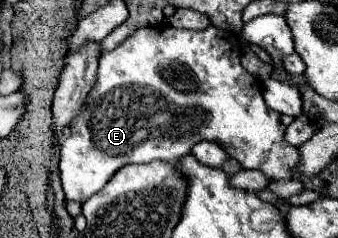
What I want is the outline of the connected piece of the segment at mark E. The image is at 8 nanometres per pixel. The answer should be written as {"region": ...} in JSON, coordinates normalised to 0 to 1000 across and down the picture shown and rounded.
{"region":[[[497,101],[414,118],[355,193],[314,218],[296,244],[284,353],[207,513],[213,563],[178,597],[178,748],[195,840],[254,849],[361,697],[438,689],[450,672],[515,681],[598,588],[651,605],[722,706],[775,714],[799,756],[864,748],[882,630],[840,597],[846,529],[834,529],[828,479],[781,437],[769,345],[710,269],[710,218],[710,151],[627,101],[604,126],[509,118]]]}

